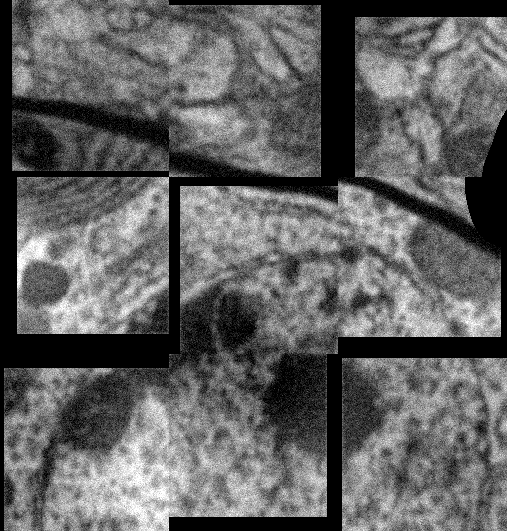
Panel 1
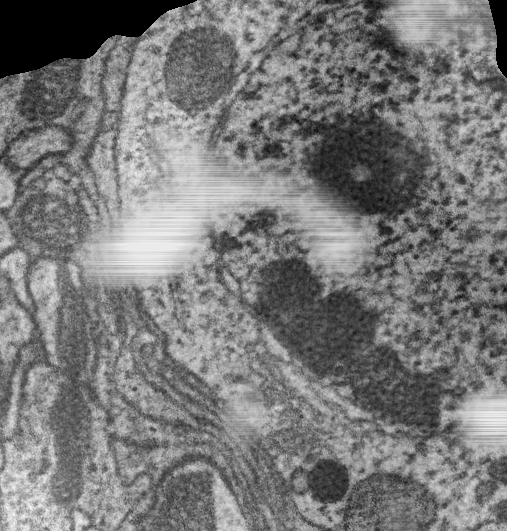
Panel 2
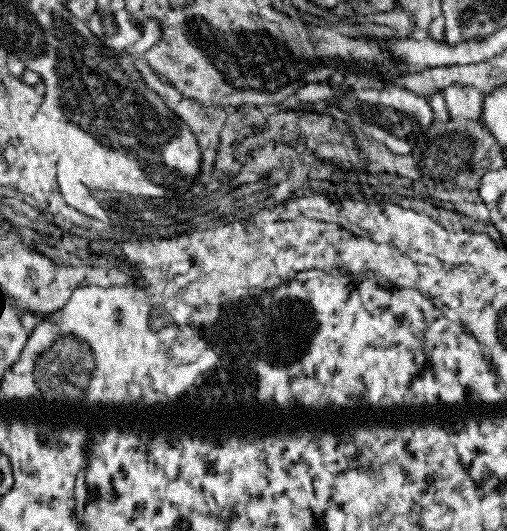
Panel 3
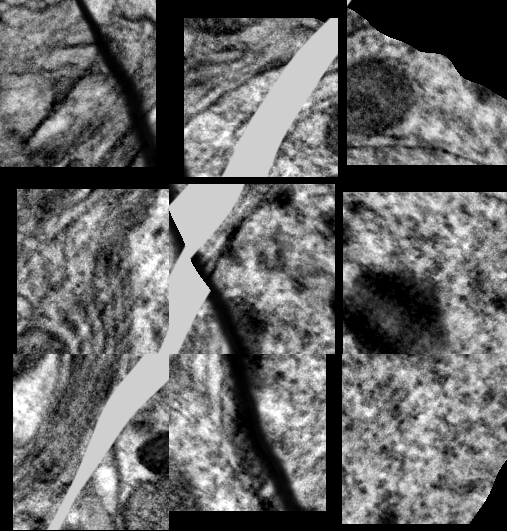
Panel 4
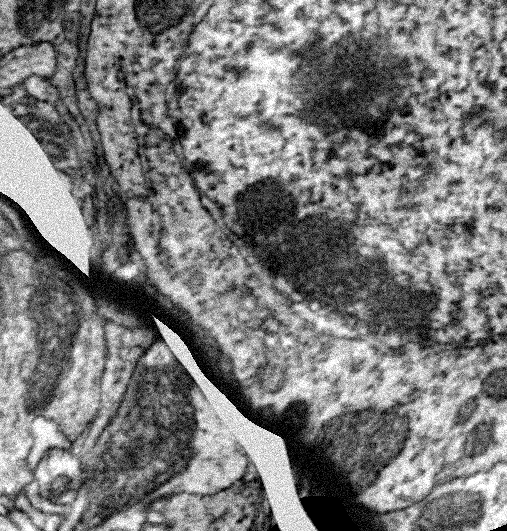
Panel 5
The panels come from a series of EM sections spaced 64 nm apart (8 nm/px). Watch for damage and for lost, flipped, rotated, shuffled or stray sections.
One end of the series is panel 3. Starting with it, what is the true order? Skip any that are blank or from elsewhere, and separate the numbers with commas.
3, 5, 2, 4, 1

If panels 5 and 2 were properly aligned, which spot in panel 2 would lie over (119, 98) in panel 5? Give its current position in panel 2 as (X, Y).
(150, 170)

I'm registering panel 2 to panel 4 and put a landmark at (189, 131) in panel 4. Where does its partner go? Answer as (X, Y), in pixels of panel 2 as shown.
(126, 187)

